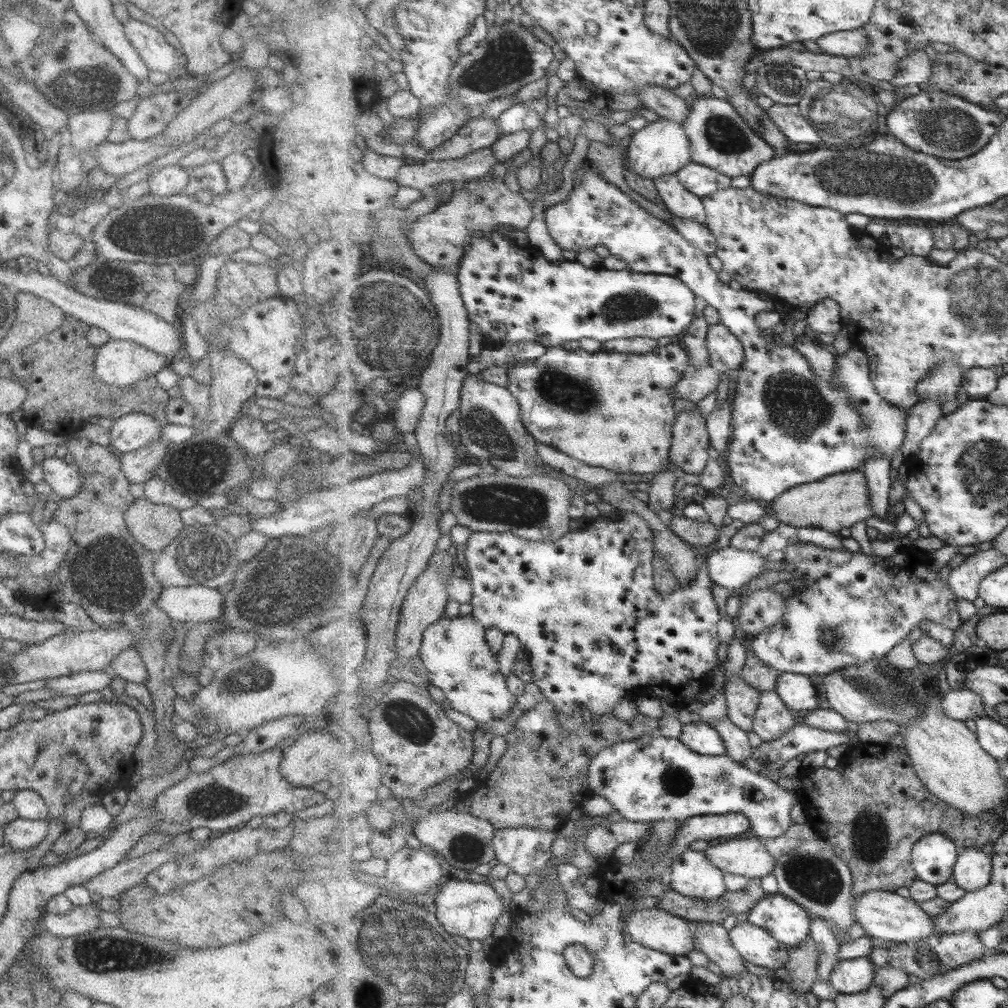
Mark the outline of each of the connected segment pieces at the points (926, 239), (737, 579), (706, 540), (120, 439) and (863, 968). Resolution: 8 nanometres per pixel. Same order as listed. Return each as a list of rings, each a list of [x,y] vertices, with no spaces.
[[[872,222],[868,226],[868,235],[872,238],[883,240],[885,236],[891,239],[892,246],[903,249],[907,255],[930,257],[936,247],[935,235],[933,234],[933,225],[927,222],[927,225],[917,226],[914,222],[891,222],[891,224],[882,224],[882,222]]]
[[[728,546],[715,551],[708,560],[709,575],[713,583],[736,590],[748,586],[756,576],[766,569],[766,560],[757,551],[744,551]]]
[[[674,513],[670,526],[678,536],[694,546],[714,544],[722,536],[722,527],[710,521],[697,521],[683,513]]]
[[[128,413],[114,418],[114,426],[109,430],[110,446],[129,453],[163,438],[162,430],[163,426],[154,417],[144,413]]]
[[[870,956],[844,960],[834,970],[831,983],[842,994],[858,994],[872,988],[877,969]]]

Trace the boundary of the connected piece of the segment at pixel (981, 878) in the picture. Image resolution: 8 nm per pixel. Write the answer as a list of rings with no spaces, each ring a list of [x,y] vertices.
[[[968,848],[961,852],[954,880],[966,888],[967,892],[976,892],[986,888],[992,882],[994,872],[993,856],[982,848]]]

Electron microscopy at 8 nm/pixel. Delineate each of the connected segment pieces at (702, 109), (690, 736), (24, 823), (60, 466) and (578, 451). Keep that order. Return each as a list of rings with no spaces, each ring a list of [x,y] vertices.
[[[693,95],[691,100],[692,114],[684,126],[694,144],[694,161],[698,164],[722,172],[731,178],[753,177],[761,164],[777,157],[776,148],[746,122],[741,111],[728,99]]]
[[[702,720],[686,724],[680,740],[698,754],[724,756],[729,753],[729,746],[726,745],[720,732],[710,723],[704,723]]]
[[[18,817],[3,826],[4,843],[17,850],[38,846],[50,828],[49,820],[33,821]]]
[[[55,455],[45,458],[41,465],[43,480],[62,498],[72,498],[81,490],[79,468],[76,464],[69,464]]]
[[[670,343],[650,354],[624,354],[551,347],[539,359],[510,368],[510,385],[522,405],[522,417],[538,442],[550,444],[589,466],[606,468],[618,474],[655,474],[666,471],[671,462],[678,413],[674,389],[690,366],[690,352],[682,344]]]

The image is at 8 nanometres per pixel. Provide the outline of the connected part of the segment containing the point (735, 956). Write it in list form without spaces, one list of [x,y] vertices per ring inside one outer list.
[[[700,922],[694,924],[698,949],[722,968],[725,974],[746,971],[746,959],[736,949],[730,931],[722,923]]]

